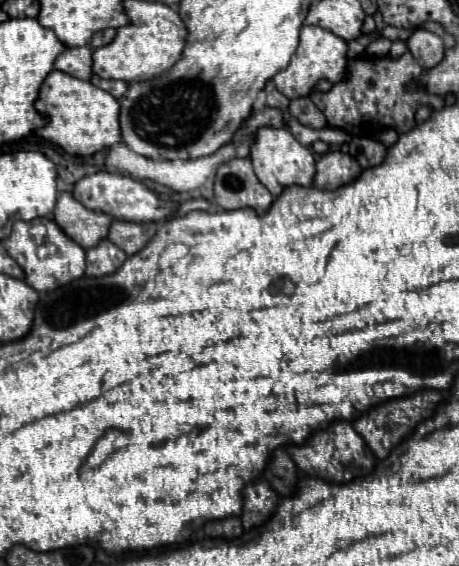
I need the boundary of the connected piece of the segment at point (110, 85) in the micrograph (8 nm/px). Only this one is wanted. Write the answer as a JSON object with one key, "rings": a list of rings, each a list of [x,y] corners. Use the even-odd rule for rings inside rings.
{"rings":[[[102,81],[100,87],[102,87],[104,91],[108,91],[108,93],[112,93],[116,99],[120,99],[120,97],[126,93],[128,83],[126,83],[126,81]]]}

